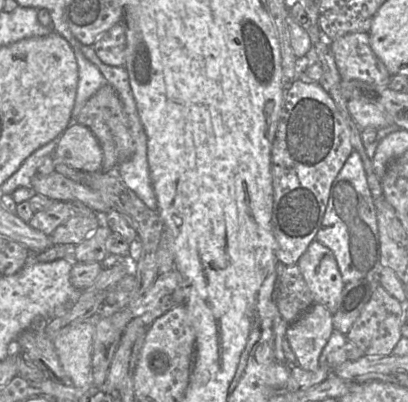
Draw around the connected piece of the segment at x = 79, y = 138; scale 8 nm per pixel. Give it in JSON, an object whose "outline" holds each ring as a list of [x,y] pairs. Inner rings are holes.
{"outline":[[[72,123],[60,135],[53,157],[75,170],[92,173],[102,170],[103,153],[87,126]]]}

